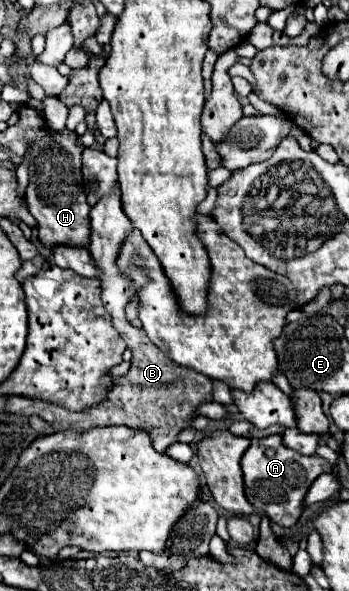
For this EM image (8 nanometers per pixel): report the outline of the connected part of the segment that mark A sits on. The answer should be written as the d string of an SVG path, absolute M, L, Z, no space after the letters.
M270 435L266 439L252 439L248 451L242 457L242 473L244 473L244 489L248 501L254 505L258 513L270 517L270 521L280 527L294 527L304 509L304 497L310 485L320 477L320 473L330 473L332 465L318 455L304 457L282 445L280 435Z

